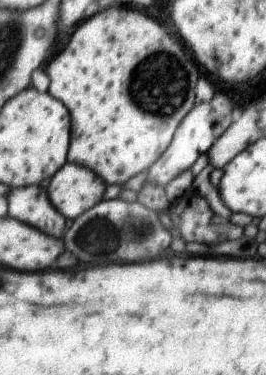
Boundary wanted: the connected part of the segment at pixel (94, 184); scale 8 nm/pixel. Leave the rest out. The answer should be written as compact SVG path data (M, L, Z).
M64 163L47 185L53 207L72 220L96 206L103 198L106 186L95 172L80 164Z

